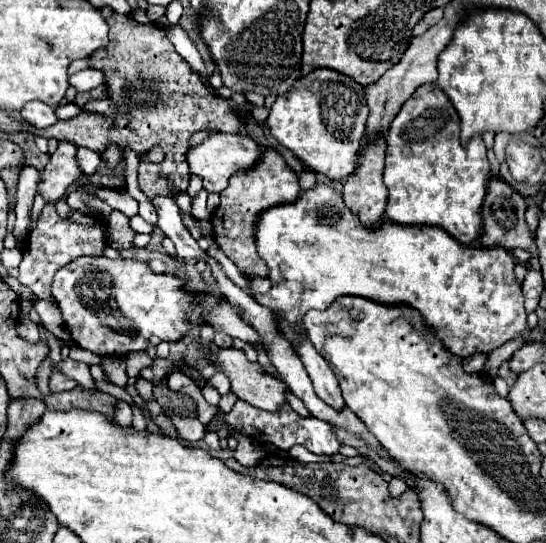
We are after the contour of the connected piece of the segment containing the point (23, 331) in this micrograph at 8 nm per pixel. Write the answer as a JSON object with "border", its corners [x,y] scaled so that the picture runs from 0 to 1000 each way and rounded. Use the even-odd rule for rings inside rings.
{"border":[[[33,593],[29,608],[35,621],[51,632],[60,634],[73,626],[70,600],[64,595]]]}

